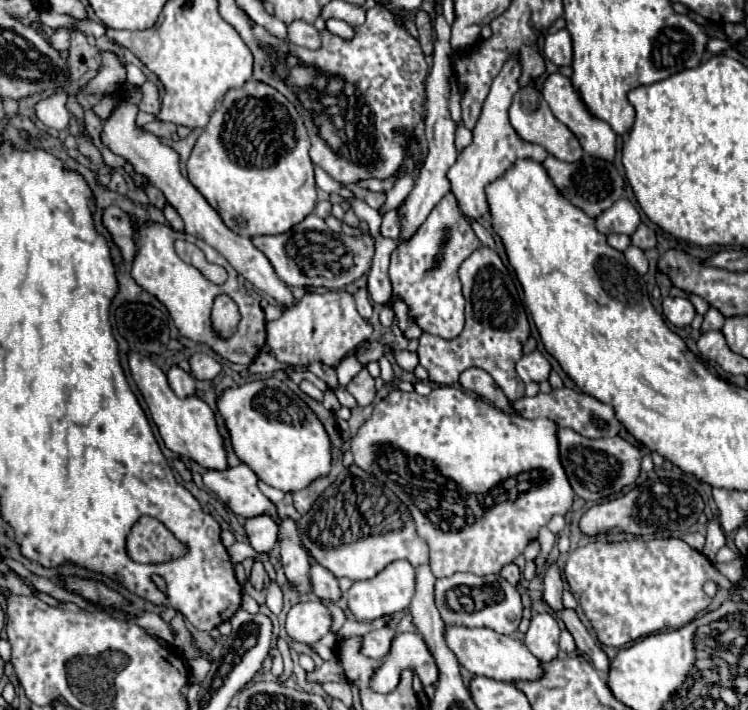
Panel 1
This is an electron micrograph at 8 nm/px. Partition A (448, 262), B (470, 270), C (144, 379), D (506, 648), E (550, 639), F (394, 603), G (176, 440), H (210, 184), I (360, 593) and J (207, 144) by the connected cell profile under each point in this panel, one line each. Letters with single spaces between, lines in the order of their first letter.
A
B
C G
D
E
F I
H J

